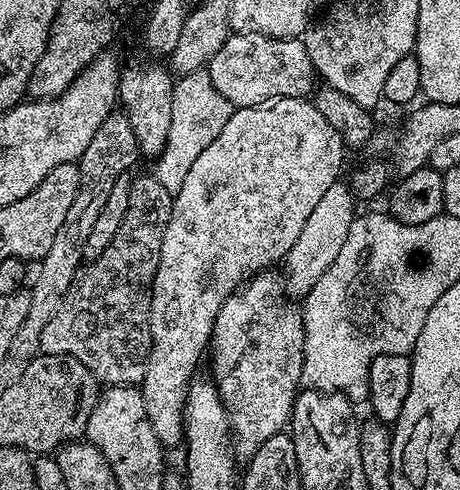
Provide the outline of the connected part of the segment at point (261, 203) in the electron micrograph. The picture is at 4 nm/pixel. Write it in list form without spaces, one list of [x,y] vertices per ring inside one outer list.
[[[275,98],[273,102],[263,102],[257,106],[241,106],[233,109],[230,120],[226,120],[222,132],[214,136],[214,140],[203,150],[202,156],[194,160],[190,172],[186,172],[186,180],[182,180],[182,188],[174,191],[172,211],[170,212],[170,224],[166,224],[166,236],[162,236],[162,252],[158,256],[156,275],[152,281],[152,299],[150,300],[150,340],[152,347],[148,353],[148,363],[144,366],[144,379],[138,387],[142,400],[146,404],[146,416],[150,420],[150,428],[154,428],[154,436],[158,436],[161,447],[176,446],[185,439],[184,437],[184,406],[188,403],[188,388],[194,381],[192,373],[200,362],[200,357],[205,357],[212,340],[212,329],[216,323],[218,312],[224,301],[240,289],[253,274],[267,271],[275,264],[283,263],[284,258],[294,248],[294,240],[302,232],[306,225],[310,212],[322,200],[322,195],[341,177],[340,169],[344,166],[344,153],[346,147],[342,136],[334,132],[331,124],[326,124],[322,112],[318,112],[315,101],[308,98]]]

